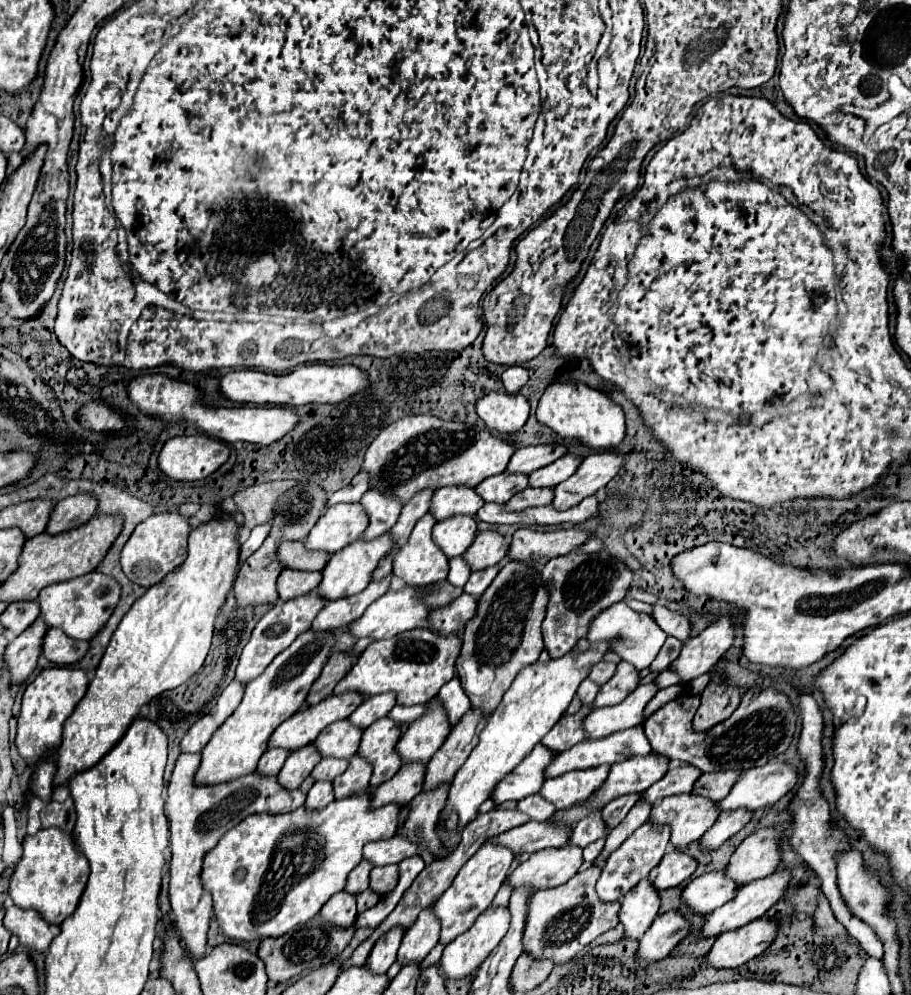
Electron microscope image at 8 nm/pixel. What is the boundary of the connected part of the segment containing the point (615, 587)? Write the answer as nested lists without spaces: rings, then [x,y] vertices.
[[[572,551],[568,555],[554,557],[548,565],[544,565],[540,577],[548,591],[548,607],[542,621],[542,635],[546,651],[552,659],[566,655],[576,645],[576,641],[586,635],[590,617],[606,609],[608,605],[622,601],[632,583],[632,573],[626,569],[626,565],[606,551],[598,551],[592,555]]]

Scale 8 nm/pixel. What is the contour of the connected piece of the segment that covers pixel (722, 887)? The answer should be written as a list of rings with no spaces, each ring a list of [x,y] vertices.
[[[722,871],[716,873],[706,873],[702,877],[692,879],[680,895],[680,901],[696,915],[708,915],[718,905],[724,905],[730,901],[736,893],[738,885],[730,881]]]

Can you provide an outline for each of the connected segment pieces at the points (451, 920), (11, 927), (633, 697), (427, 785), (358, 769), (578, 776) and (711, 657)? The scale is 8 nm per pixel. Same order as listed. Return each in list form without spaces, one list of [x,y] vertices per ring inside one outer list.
[[[484,843],[458,871],[456,879],[452,881],[452,885],[444,891],[444,895],[434,903],[434,915],[438,917],[442,931],[440,931],[440,943],[448,945],[450,941],[454,941],[458,935],[462,935],[464,931],[468,931],[474,921],[490,907],[494,895],[498,893],[500,885],[504,883],[510,863],[514,861],[514,853],[506,847],[500,845],[492,845],[492,843]]]
[[[16,905],[5,908],[2,923],[12,935],[18,937],[22,947],[36,953],[44,953],[52,939],[60,933],[60,927],[48,925],[36,911],[20,909]]]
[[[642,683],[634,693],[630,693],[622,703],[612,707],[592,709],[582,719],[582,731],[586,739],[602,739],[616,731],[624,731],[628,727],[636,727],[642,721],[644,705],[658,691],[654,683]]]
[[[470,709],[466,717],[452,729],[452,733],[446,737],[438,753],[430,759],[426,765],[426,779],[424,779],[424,789],[434,791],[438,785],[444,785],[454,777],[454,773],[462,767],[462,761],[470,755],[470,749],[478,743],[478,735],[486,725],[486,717],[480,711]]]
[[[354,755],[350,757],[348,769],[332,781],[334,795],[336,799],[344,799],[350,795],[362,795],[368,789],[368,781],[370,781],[370,765],[362,761],[358,755]]]
[[[602,765],[602,767],[592,767],[586,771],[570,771],[566,775],[546,779],[540,789],[540,795],[546,801],[554,803],[556,809],[572,807],[576,803],[586,801],[592,795],[592,791],[596,791],[604,783],[608,771],[610,765]]]
[[[722,617],[716,623],[708,625],[700,635],[686,641],[676,661],[672,661],[670,671],[678,673],[682,683],[690,683],[700,675],[710,673],[716,661],[728,651],[732,641],[732,621],[728,617]]]

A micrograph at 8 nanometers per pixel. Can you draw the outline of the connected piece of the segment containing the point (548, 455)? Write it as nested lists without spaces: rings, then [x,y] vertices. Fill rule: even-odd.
[[[536,445],[536,447],[522,447],[516,449],[512,455],[506,473],[526,473],[530,475],[532,471],[550,465],[558,457],[566,453],[564,445]]]

